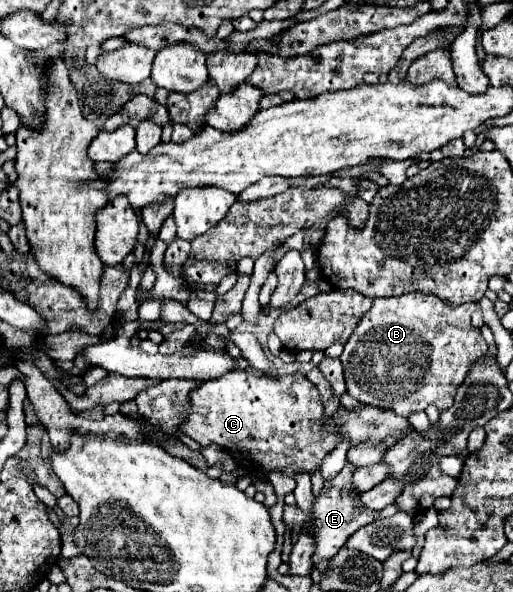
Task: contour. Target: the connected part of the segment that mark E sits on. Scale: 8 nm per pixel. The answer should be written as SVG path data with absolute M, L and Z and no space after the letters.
M346 465L332 481L324 481L324 489L322 489L320 497L316 497L316 501L314 501L314 515L310 517L310 523L306 523L306 515L298 507L288 507L288 505L284 507L284 521L290 529L306 527L306 525L314 527L314 535L316 535L314 565L320 559L332 559L356 529L372 523L378 517L378 513L374 513L374 511L356 511L358 495L348 495L348 483L352 483L352 475L354 475L354 469Z

